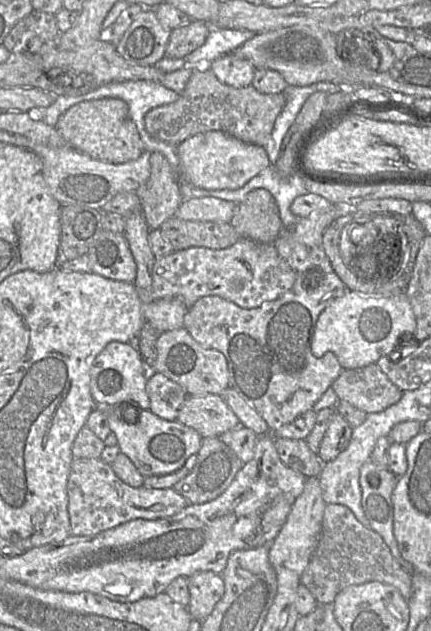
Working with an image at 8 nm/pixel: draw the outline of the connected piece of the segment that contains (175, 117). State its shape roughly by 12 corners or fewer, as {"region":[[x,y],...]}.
{"region":[[209,66],[179,98],[149,110],[145,129],[178,145],[217,130],[264,146],[285,106],[218,80]]}

